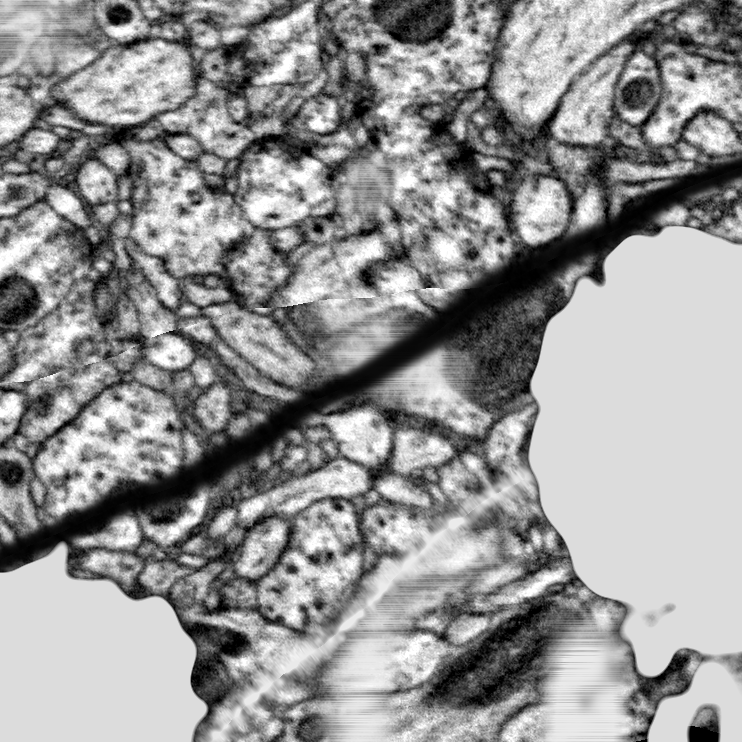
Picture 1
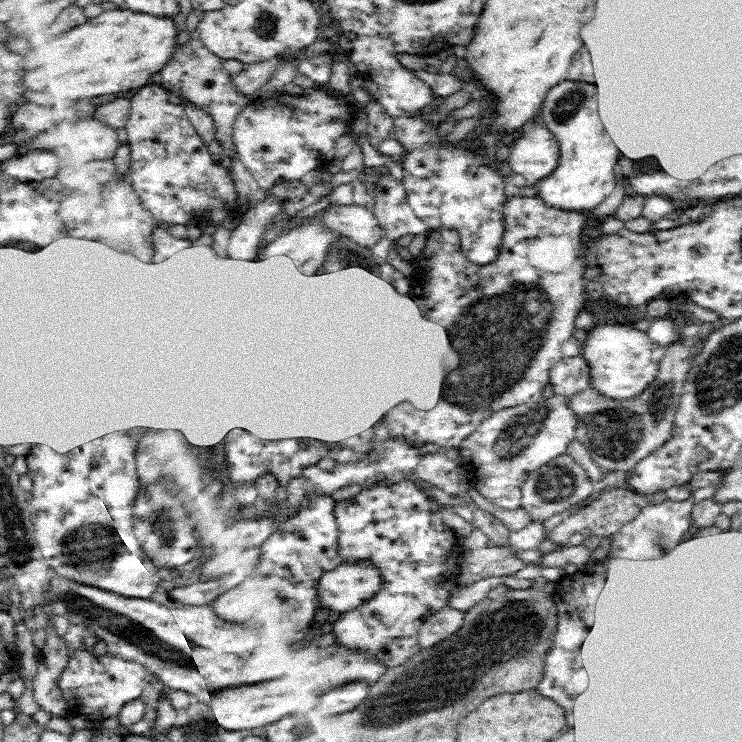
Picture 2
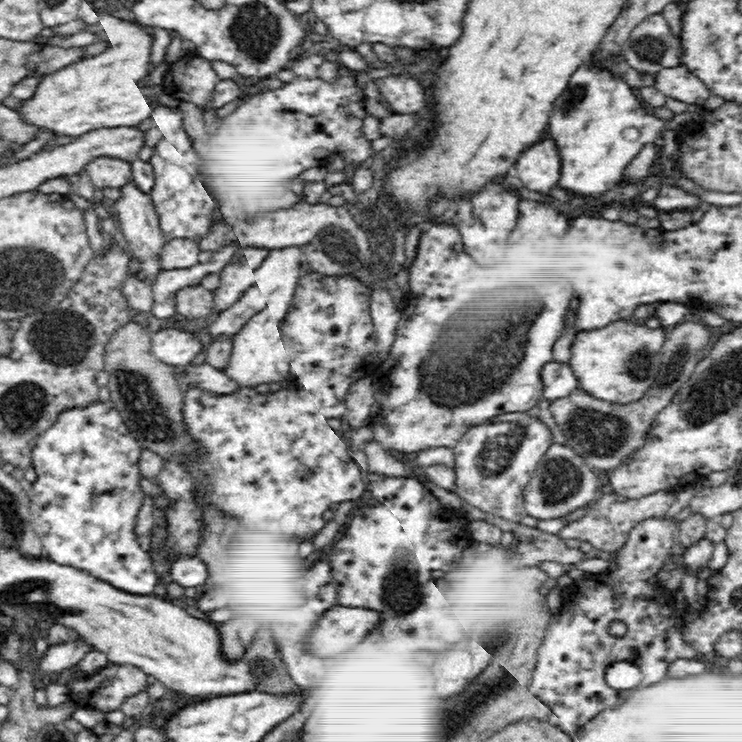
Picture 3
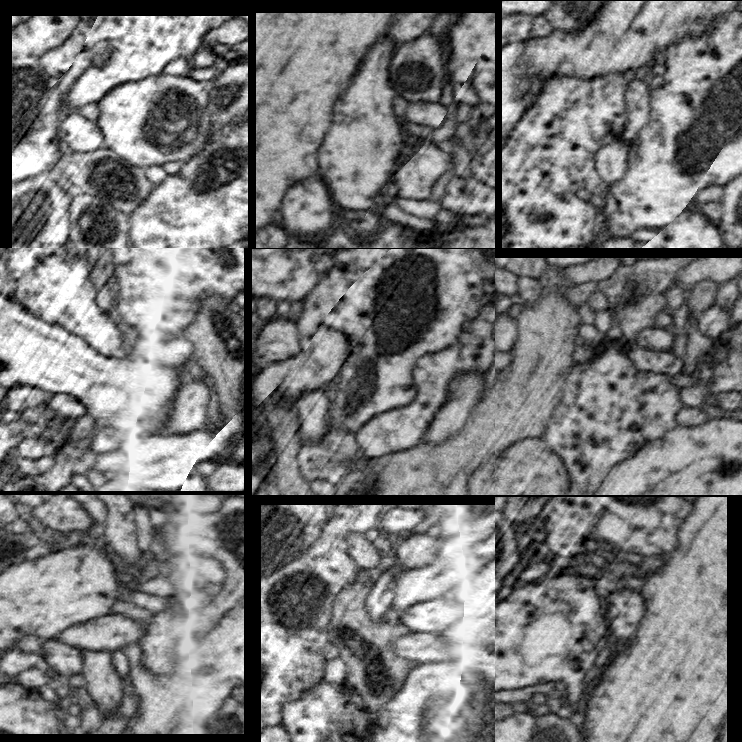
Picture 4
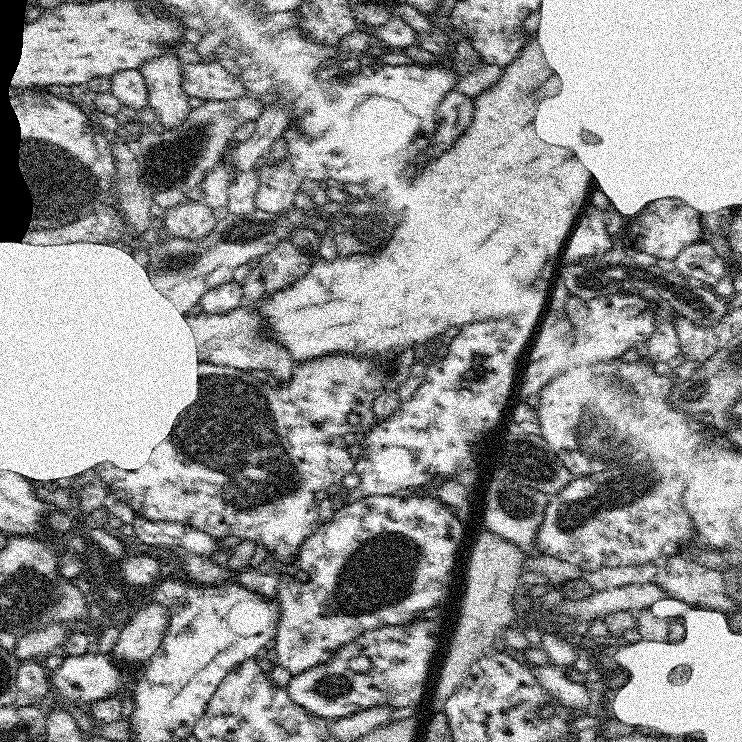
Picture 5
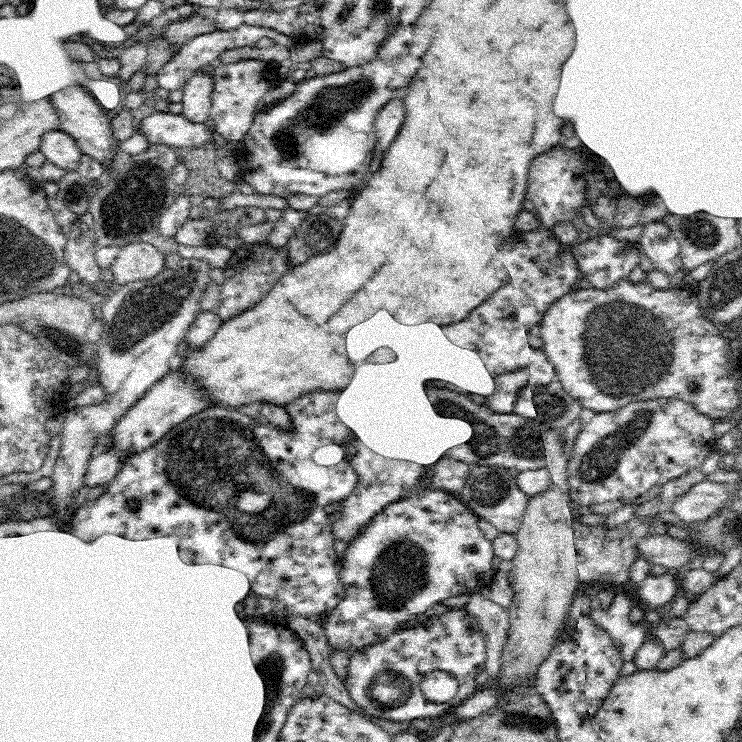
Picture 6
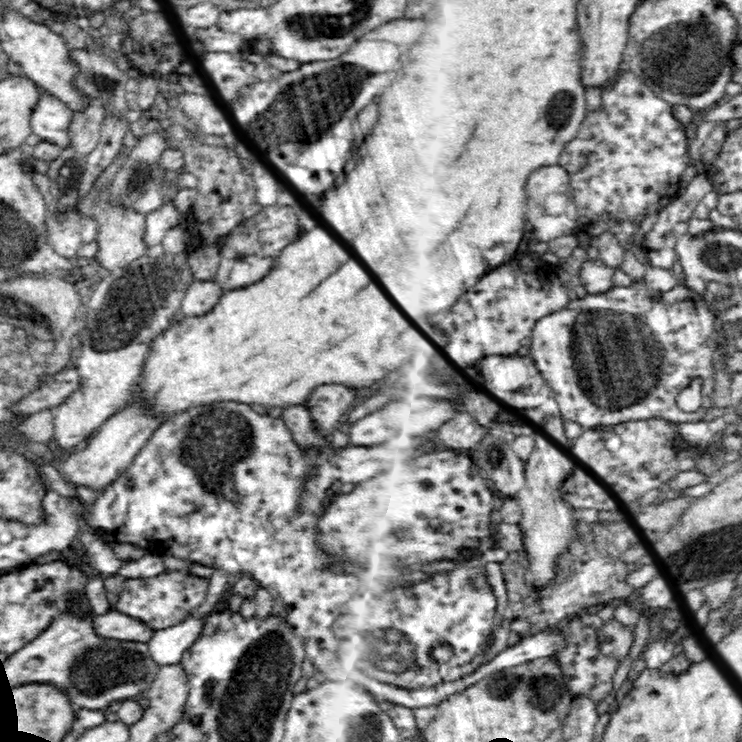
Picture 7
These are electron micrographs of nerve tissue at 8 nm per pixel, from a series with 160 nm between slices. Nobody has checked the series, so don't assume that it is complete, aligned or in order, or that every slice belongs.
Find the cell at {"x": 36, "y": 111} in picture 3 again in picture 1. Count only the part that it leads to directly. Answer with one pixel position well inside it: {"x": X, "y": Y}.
{"x": 130, "y": 84}

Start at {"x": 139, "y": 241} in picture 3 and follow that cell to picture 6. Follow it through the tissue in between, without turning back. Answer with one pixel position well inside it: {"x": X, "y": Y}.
{"x": 81, "y": 116}

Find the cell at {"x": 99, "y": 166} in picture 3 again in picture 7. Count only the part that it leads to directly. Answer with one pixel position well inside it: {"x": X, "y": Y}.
{"x": 50, "y": 119}

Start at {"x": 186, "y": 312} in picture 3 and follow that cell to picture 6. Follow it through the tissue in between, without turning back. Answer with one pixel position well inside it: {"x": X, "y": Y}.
{"x": 137, "y": 261}

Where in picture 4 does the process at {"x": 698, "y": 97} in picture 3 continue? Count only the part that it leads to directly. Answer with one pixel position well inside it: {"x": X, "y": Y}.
{"x": 433, "y": 114}

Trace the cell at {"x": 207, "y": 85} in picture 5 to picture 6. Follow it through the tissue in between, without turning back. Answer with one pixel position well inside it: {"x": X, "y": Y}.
{"x": 162, "y": 129}

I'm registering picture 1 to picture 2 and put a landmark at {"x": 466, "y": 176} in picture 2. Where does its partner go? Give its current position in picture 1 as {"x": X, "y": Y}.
{"x": 472, "y": 241}

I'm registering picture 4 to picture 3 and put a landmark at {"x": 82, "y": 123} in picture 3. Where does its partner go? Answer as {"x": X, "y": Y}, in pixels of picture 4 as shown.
{"x": 57, "y": 618}

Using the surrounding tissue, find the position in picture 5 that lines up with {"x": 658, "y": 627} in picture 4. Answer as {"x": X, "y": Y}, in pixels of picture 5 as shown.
{"x": 494, "y": 144}

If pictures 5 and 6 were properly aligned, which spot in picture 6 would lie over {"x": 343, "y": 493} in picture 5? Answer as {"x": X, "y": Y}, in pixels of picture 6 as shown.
{"x": 348, "y": 507}

